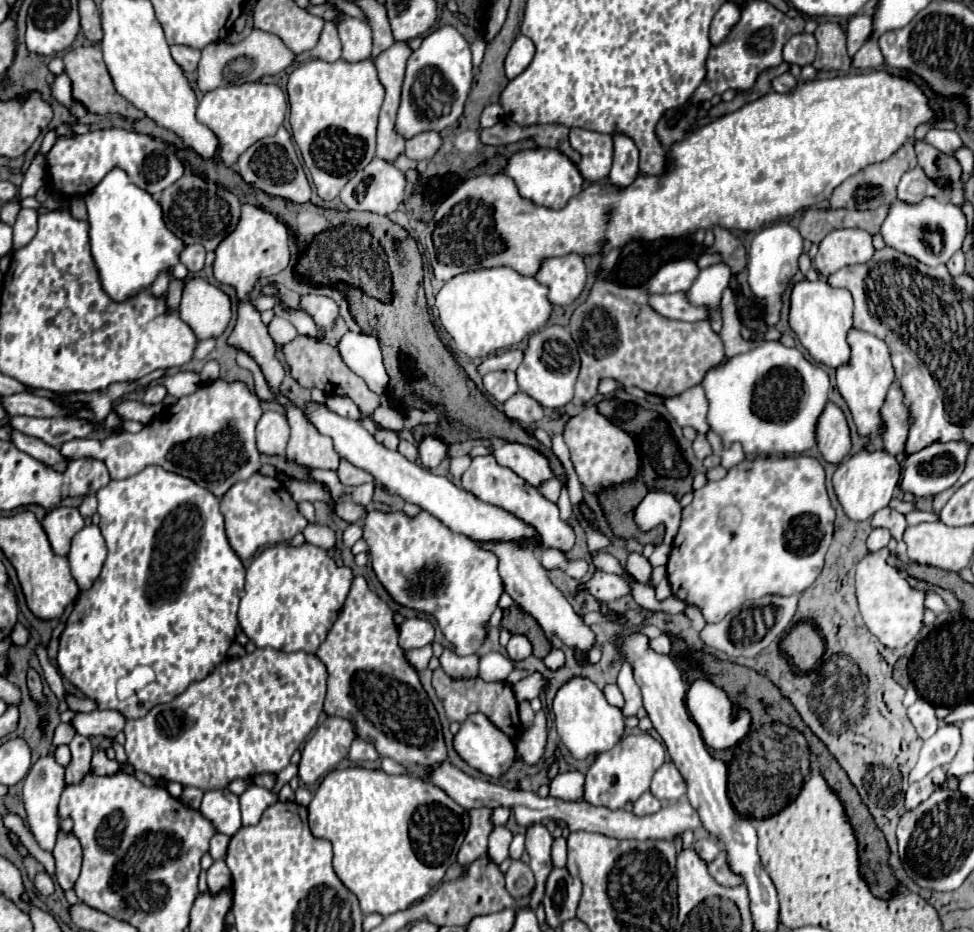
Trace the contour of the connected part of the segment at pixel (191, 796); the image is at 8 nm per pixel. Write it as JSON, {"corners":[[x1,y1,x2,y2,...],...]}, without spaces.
{"corners":[[188,786,188,788,184,788,184,794,182,794,180,800,182,800,186,806,190,806,190,808,198,808,200,802,202,802,202,796,204,796,204,792,202,792,200,788]]}

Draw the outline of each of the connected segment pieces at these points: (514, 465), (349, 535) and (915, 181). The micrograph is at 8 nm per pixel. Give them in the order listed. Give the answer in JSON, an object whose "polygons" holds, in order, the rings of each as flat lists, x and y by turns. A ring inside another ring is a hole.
{"polygons":[[[504,442,494,450,494,458,500,466,510,468,512,472,516,472,520,478,524,478,528,484,536,488,552,478,548,460,530,446]],[[350,524,350,526,344,530,344,538,342,538,342,542,344,542,344,546,352,548,360,538,362,538,362,528,360,528,358,524]],[[920,168,908,170,898,184,898,200,908,202,908,204,922,202,928,196,938,198,938,196,944,196,948,192,950,192,950,184,942,186,938,182,932,182,932,178,928,178,924,174,924,170,920,170]]]}

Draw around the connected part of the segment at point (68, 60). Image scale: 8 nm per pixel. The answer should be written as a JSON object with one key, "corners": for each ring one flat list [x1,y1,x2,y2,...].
{"corners":[[82,46,82,48,72,48,66,52,64,56,64,64,66,64,66,74,72,80,72,92,74,92,74,100,78,100,80,104,86,106,88,112,92,114,120,114,124,118,144,118,142,110,136,110,136,106,132,106,132,102,128,102,126,98,122,98,116,88,112,86,112,78,106,72,108,68,104,66,100,48,96,46]]}

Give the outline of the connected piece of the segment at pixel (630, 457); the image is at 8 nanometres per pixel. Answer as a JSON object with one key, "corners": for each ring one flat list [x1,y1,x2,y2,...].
{"corners":[[596,404,586,406,580,414,570,416,564,426,564,442,570,450,570,460,586,492,598,494,600,490,632,480,640,470,640,456,634,438,616,426,610,418,598,412]]}

